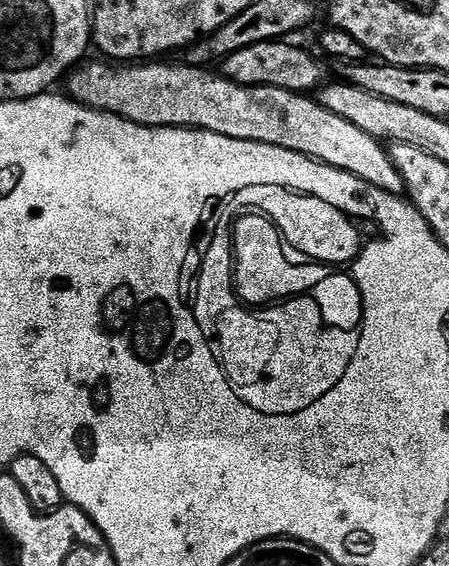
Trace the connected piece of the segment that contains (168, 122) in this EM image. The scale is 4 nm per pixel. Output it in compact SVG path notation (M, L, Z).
M136 63L131 67L116 67L120 69L111 69L108 65L88 64L81 64L67 78L67 96L79 105L86 105L89 109L100 109L103 113L113 113L139 125L153 125L163 129L205 129L218 135L226 135L230 139L286 147L286 151L298 151L302 155L313 157L323 165L346 171L387 193L400 195L405 192L402 175L398 167L394 167L391 152L382 142L366 135L366 131L361 131L359 127L354 127L354 123L346 123L346 119L330 115L330 111L326 111L326 107L322 107L319 100L311 96L291 93L269 85L239 85L229 81L219 72L209 71L204 67L193 67L187 63Z

